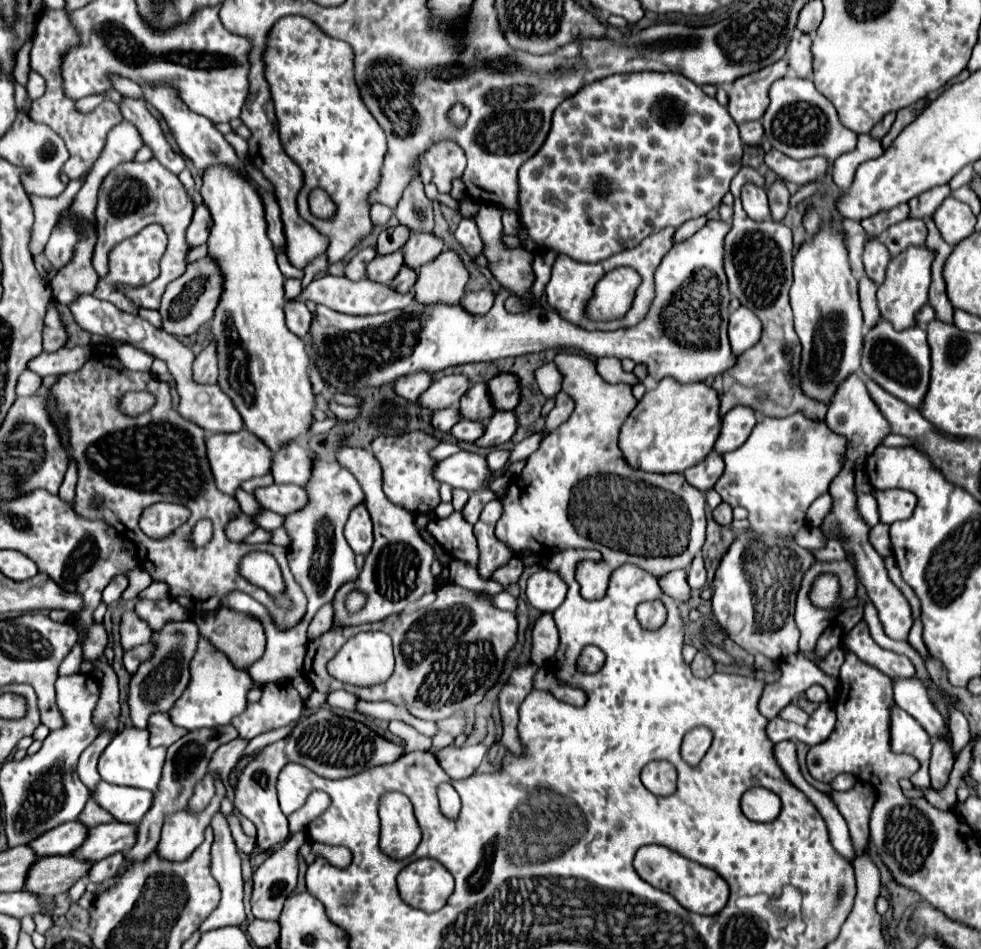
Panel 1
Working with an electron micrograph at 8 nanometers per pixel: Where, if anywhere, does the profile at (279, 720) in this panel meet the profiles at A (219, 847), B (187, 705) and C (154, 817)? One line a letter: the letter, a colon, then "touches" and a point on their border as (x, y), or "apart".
A: apart
B: touches (240, 712)
C: touches (235, 728)

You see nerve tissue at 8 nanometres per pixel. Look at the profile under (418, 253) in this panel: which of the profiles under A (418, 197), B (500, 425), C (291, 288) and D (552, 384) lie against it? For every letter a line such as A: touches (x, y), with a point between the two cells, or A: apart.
A: touches (421, 232)
B: apart
C: apart
D: apart

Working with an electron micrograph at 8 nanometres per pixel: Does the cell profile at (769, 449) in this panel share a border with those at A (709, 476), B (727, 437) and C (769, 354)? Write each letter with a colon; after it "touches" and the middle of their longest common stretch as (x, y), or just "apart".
A: touches (722, 471)
B: touches (745, 441)
C: touches (793, 413)

